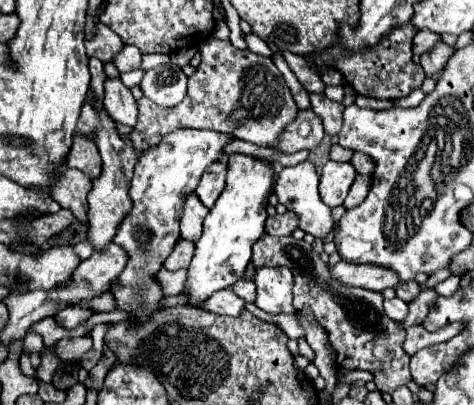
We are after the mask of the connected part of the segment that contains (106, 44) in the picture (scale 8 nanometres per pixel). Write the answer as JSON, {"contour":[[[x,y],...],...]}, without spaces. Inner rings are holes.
{"contour":[[[96,22],[96,36],[94,36],[94,40],[86,42],[88,56],[96,56],[106,64],[106,62],[114,60],[114,56],[116,56],[116,52],[120,52],[120,48],[124,48],[124,42],[120,40],[120,36],[116,32],[112,32],[106,24]]]}

